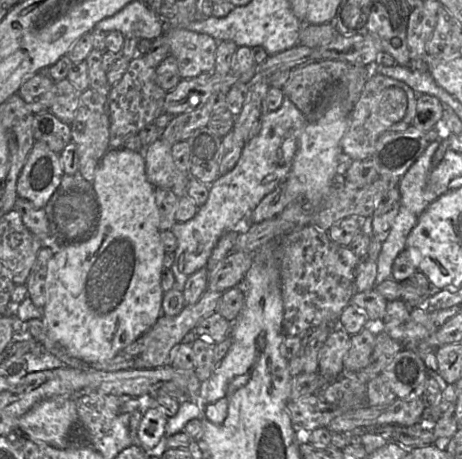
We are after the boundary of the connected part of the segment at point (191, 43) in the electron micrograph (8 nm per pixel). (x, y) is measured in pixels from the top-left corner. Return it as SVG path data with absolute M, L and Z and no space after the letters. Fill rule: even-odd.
M169 28L164 36L170 47L170 55L178 62L182 79L213 72L218 41L212 36L184 28Z

